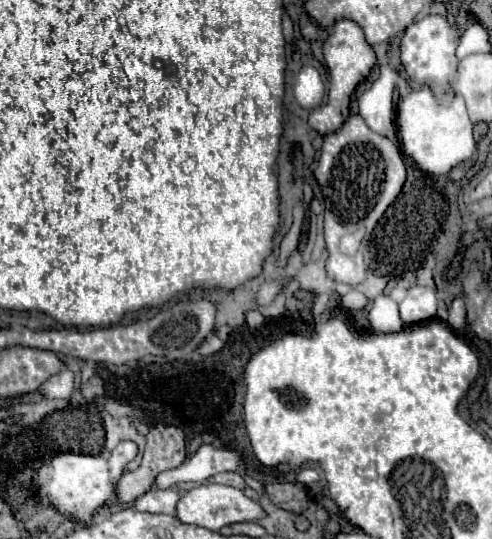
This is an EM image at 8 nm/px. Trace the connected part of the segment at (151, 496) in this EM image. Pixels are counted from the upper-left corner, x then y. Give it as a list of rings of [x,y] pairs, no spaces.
[[[150,489],[146,491],[142,497],[138,497],[132,507],[136,511],[142,513],[166,513],[166,515],[174,515],[176,513],[176,499],[178,493],[172,489]]]

